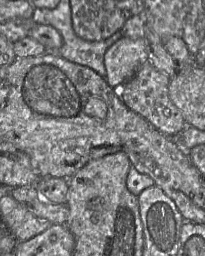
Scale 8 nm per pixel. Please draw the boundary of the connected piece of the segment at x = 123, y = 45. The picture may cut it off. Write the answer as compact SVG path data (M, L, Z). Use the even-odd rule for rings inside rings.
M122 36L104 54L107 83L119 91L147 59L147 48L143 38Z

